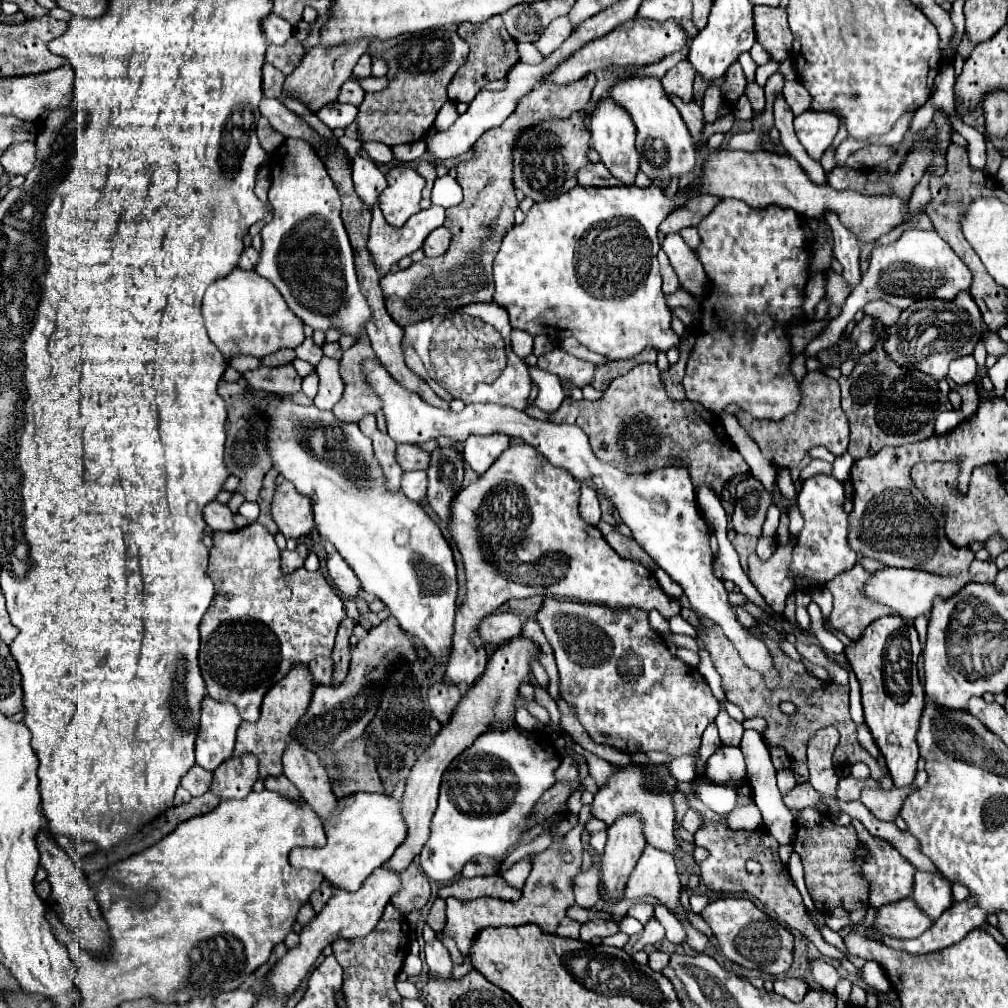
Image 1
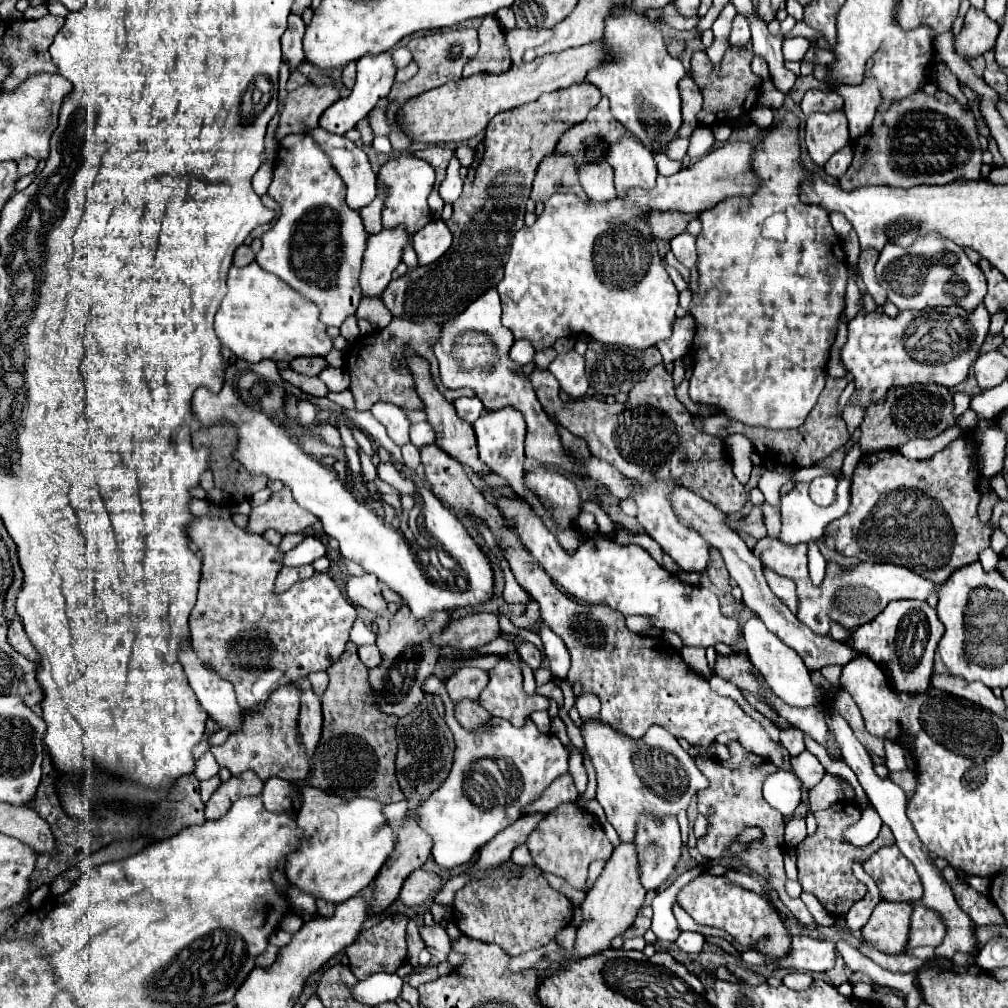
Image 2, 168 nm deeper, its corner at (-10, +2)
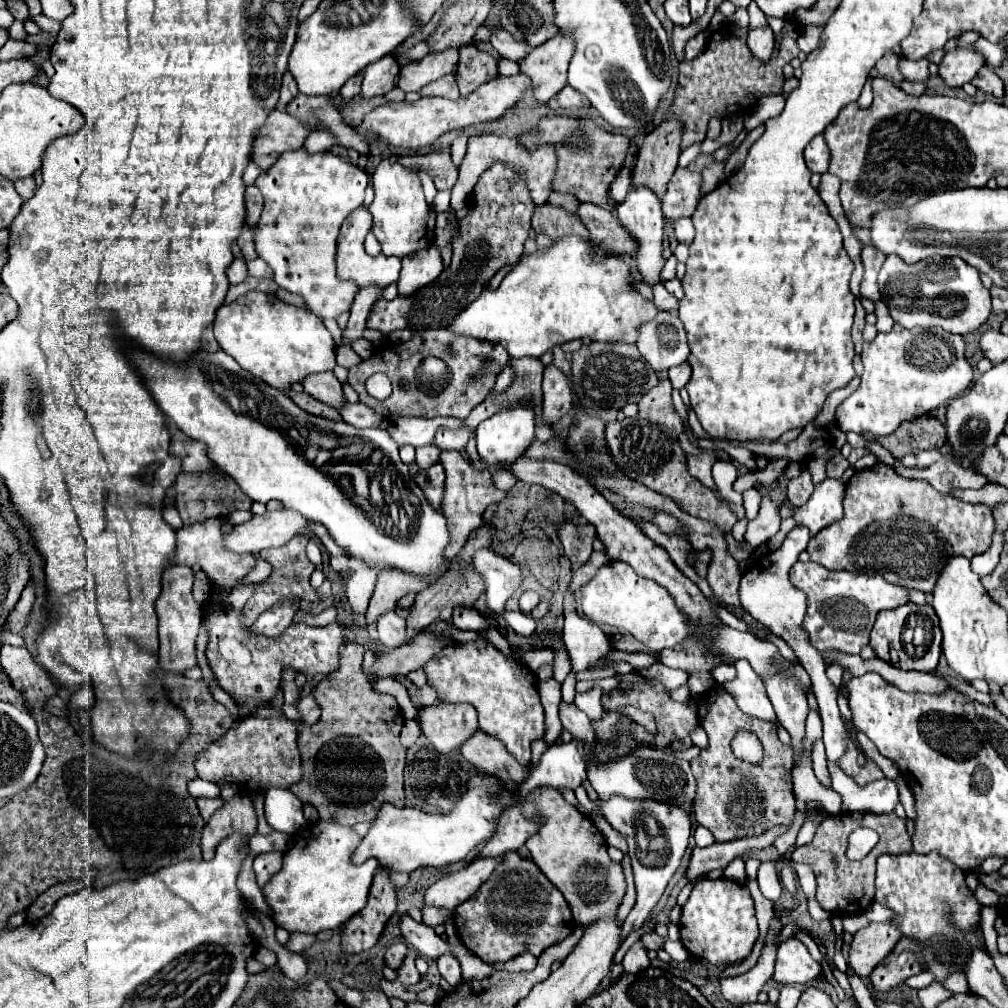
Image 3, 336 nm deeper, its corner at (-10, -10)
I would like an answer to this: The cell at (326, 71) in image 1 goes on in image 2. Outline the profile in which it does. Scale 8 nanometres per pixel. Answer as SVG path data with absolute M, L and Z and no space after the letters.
M342 83L334 85L302 85L296 91L290 91L286 97L284 111L280 115L278 139L284 139L290 133L304 133L310 127L318 127L320 115L342 97Z

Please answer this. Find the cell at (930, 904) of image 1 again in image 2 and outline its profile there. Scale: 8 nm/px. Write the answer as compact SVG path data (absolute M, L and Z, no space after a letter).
M916 901L914 913L912 913L908 947L918 947L918 945L938 947L946 935L944 929L946 925L942 923L942 917L936 911L930 911L928 907L922 907L922 903Z

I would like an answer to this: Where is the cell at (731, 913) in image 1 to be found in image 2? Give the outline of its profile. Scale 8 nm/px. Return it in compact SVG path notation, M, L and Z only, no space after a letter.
M710 875L696 877L678 893L678 903L696 923L726 931L742 947L756 945L756 951L760 951L762 955L770 955L770 959L782 959L782 955L790 951L792 937L784 921L780 919L778 911L758 893L746 891L738 885L730 885L724 877L710 877Z

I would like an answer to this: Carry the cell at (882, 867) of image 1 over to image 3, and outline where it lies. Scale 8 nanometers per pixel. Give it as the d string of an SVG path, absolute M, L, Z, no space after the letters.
M914 851L902 855L880 855L874 901L904 919L904 923L894 925L902 937L920 945L922 969L930 971L936 981L944 981L958 971L964 973L972 951L984 947L984 941L976 933L980 927L982 905L968 889L962 869L942 859L936 851L928 855L918 855Z

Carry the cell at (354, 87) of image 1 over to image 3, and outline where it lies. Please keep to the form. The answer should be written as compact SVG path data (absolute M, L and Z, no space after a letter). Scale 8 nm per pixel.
M358 73L358 75L354 75L354 79L346 81L342 85L342 89L340 89L340 95L344 99L352 99L352 97L356 97L360 93L360 85L362 85L362 73Z

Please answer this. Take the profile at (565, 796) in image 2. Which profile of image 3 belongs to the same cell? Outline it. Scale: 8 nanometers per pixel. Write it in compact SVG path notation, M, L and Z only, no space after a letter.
M510 807L502 813L502 823L498 831L488 839L478 857L498 857L506 851L518 851L530 835L534 835L540 827L540 819L534 821L524 819L520 807Z

